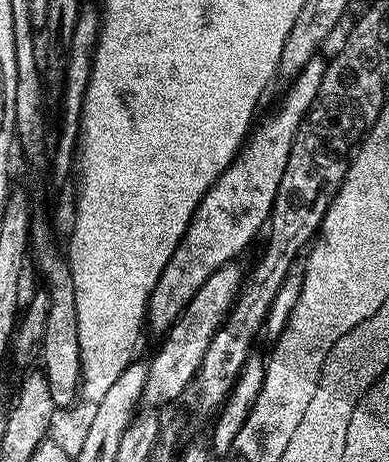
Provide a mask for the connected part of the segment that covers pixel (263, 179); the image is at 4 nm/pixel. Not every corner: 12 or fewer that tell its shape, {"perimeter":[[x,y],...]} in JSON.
{"perimeter":[[327,69],[286,85],[201,198],[149,294],[156,338],[270,221]]}

